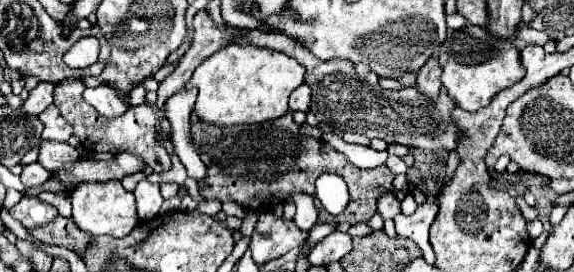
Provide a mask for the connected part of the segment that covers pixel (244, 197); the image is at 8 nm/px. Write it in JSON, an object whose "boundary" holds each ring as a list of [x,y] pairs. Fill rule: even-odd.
{"boundary":[[[290,110],[282,118],[262,122],[258,126],[220,128],[206,122],[196,122],[192,124],[192,142],[208,168],[206,182],[198,182],[200,194],[210,200],[236,202],[248,212],[270,212],[278,204],[292,202],[292,194],[296,192],[314,196],[314,182],[324,172],[336,172],[346,180],[350,202],[342,214],[332,216],[316,200],[316,208],[320,212],[318,224],[368,222],[370,216],[376,212],[378,198],[386,192],[394,192],[394,172],[390,172],[386,164],[374,170],[360,170],[352,166],[338,150],[328,146],[324,140],[304,136],[300,132],[300,124],[294,122]]]}

